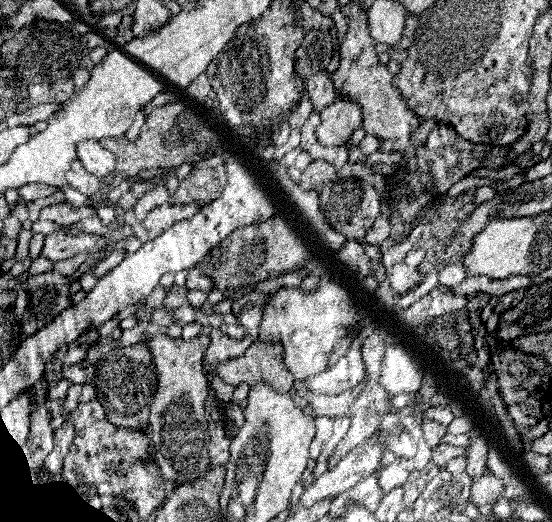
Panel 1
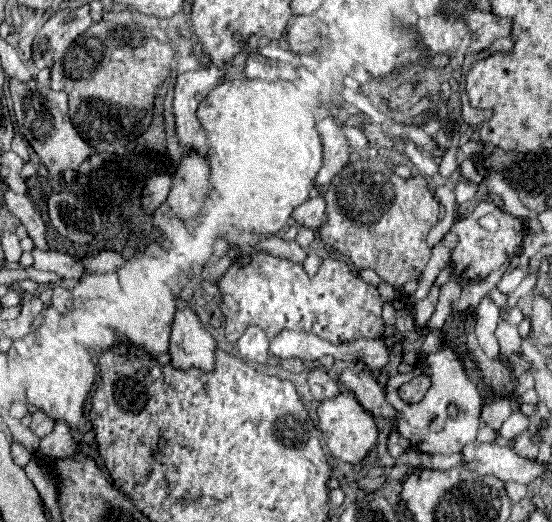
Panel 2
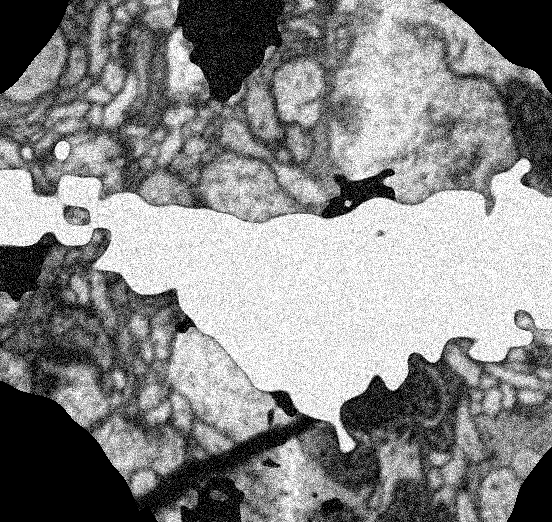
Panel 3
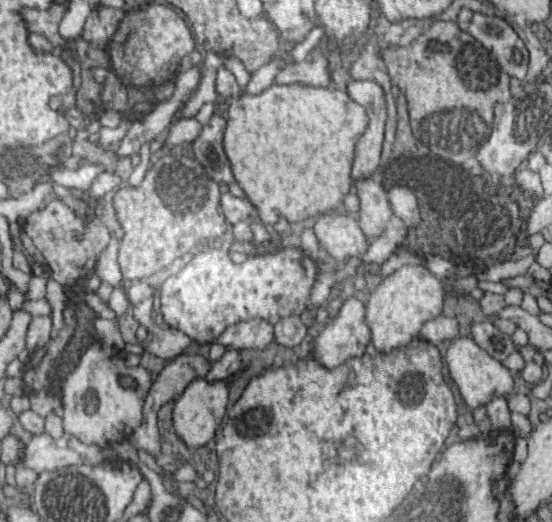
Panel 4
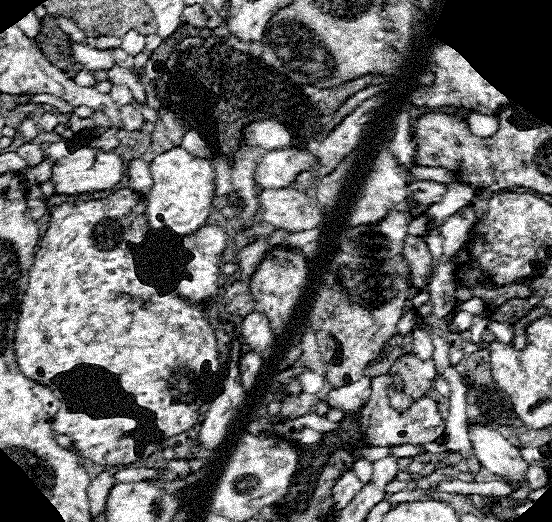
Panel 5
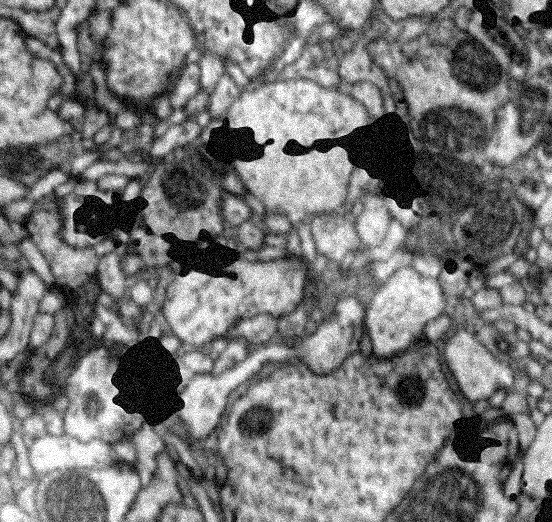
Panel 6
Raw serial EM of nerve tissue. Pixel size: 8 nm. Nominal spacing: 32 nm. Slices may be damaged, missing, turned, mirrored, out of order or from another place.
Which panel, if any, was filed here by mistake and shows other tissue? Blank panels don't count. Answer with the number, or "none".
1

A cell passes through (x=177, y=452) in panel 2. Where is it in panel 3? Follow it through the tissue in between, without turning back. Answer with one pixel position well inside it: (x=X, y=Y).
(x=407, y=142)

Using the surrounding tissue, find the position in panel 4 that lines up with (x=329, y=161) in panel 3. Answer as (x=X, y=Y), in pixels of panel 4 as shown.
(x=254, y=372)

